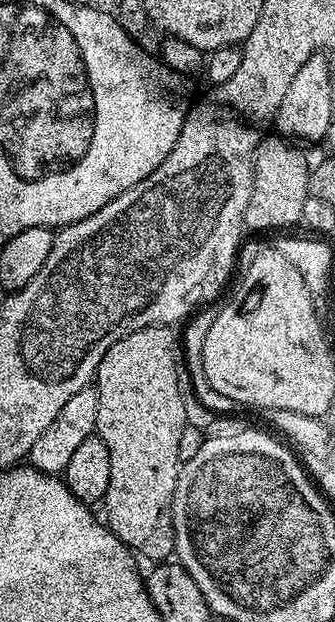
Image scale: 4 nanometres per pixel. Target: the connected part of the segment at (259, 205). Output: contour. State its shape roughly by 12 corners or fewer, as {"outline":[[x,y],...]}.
{"outline":[[280,135],[253,152],[245,228],[300,222],[311,161]]}

